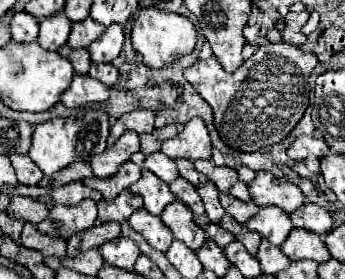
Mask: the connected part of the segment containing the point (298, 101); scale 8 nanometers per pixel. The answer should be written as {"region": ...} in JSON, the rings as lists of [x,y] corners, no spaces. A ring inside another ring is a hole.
{"region":[[[266,43],[246,59],[236,73],[226,73],[218,59],[196,61],[184,71],[186,81],[214,109],[214,125],[222,141],[240,151],[258,151],[282,141],[308,107],[308,77],[318,59],[288,43]],[[234,119],[234,121],[232,121]]]}

